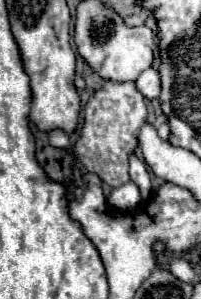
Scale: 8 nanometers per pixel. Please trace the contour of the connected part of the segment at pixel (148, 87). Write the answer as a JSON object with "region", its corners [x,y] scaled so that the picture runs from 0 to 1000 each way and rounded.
{"region":[[[761,224],[731,231],[731,237],[711,237],[672,278],[682,278],[682,298],[711,311],[711,324],[731,324],[731,331],[771,331],[801,311],[791,237],[761,231]]]}

